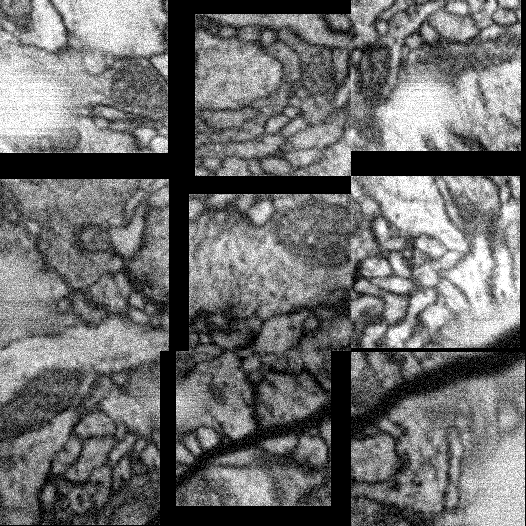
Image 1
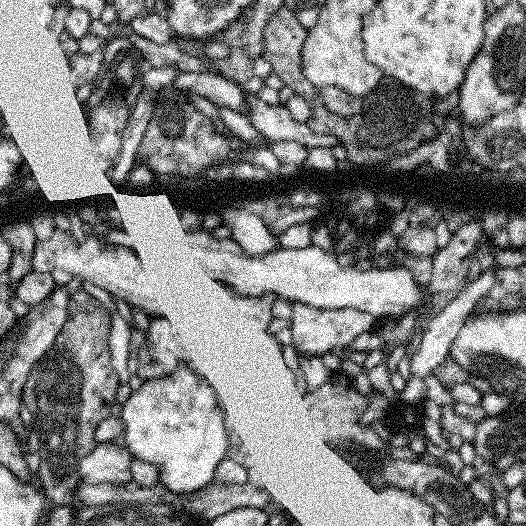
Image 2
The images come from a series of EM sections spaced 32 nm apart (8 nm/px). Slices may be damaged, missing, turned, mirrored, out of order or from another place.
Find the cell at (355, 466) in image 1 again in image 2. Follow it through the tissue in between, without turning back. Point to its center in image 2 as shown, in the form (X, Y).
(106, 464)

